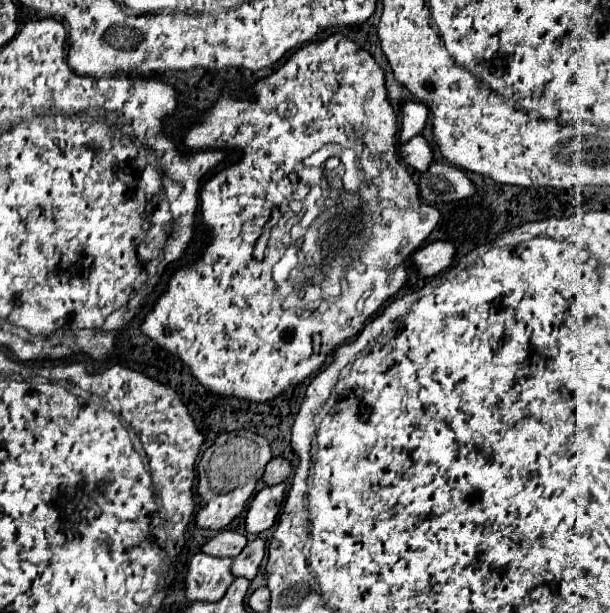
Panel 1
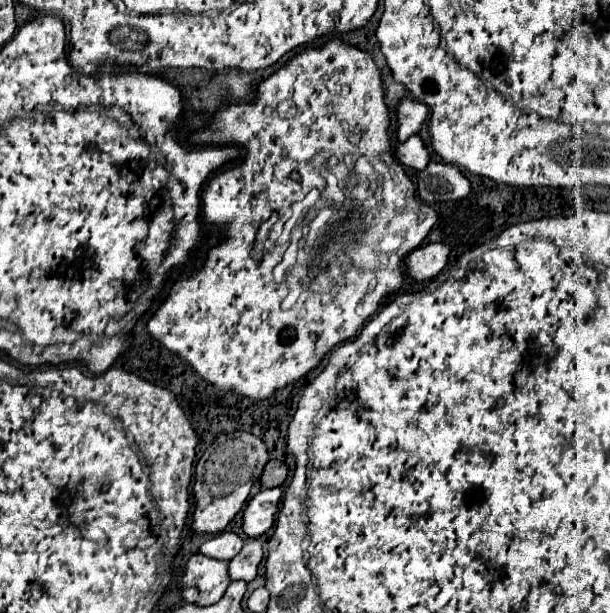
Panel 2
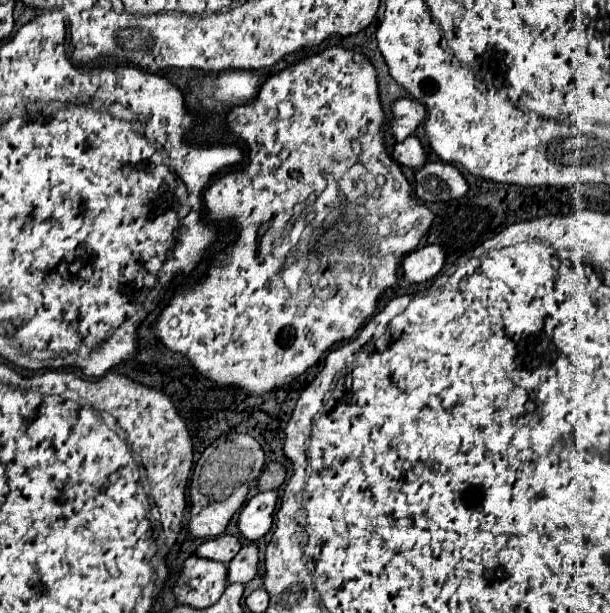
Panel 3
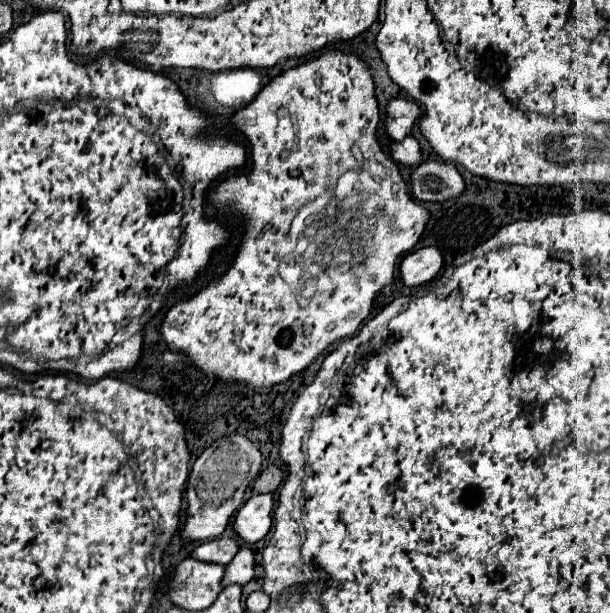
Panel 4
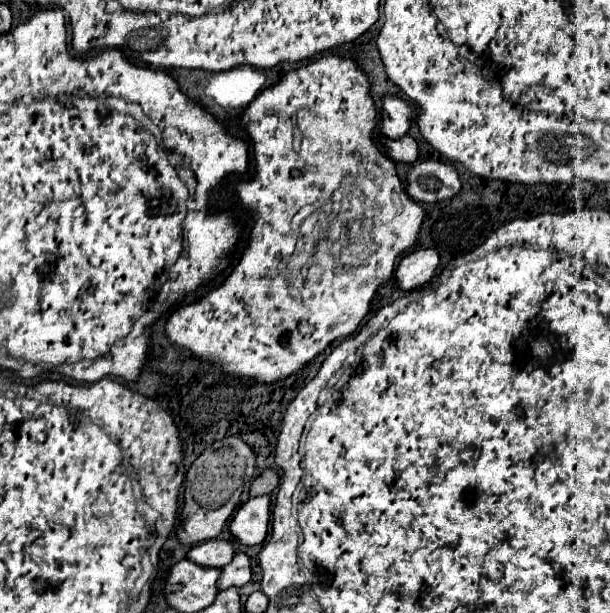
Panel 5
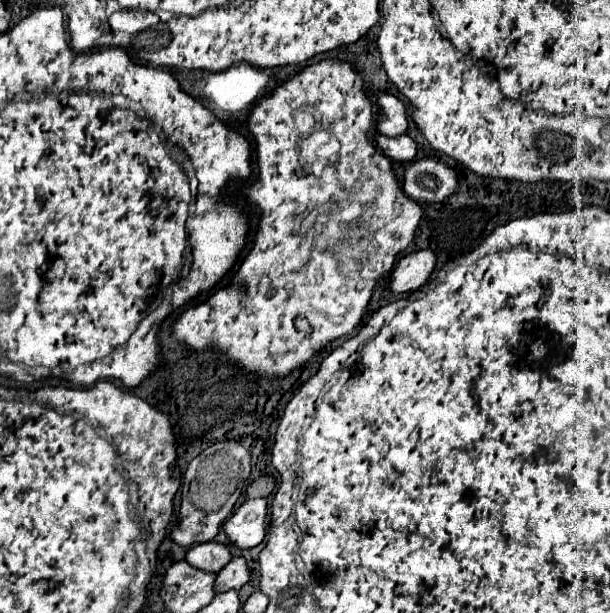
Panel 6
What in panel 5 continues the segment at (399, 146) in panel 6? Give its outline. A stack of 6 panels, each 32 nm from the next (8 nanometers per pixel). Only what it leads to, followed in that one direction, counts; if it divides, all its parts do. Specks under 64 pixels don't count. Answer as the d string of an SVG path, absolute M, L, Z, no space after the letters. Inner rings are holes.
M408 134L398 138L398 140L392 140L392 138L386 138L386 136L380 136L378 142L384 146L386 150L386 156L392 158L394 162L402 162L402 164L414 164L418 160L418 144L414 138L410 138Z

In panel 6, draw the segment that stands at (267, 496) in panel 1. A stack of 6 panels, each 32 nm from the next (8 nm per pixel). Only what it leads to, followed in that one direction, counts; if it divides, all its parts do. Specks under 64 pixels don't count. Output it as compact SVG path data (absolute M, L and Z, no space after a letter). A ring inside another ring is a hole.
M266 500L244 502L222 526L228 544L238 550L248 550L264 540L264 520L266 520Z

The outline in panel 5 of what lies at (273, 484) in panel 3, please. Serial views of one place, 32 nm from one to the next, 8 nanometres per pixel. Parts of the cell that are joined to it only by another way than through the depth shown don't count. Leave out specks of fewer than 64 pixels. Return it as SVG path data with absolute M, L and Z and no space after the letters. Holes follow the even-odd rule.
M274 470L262 472L252 484L250 484L250 496L268 496L278 486L278 474Z

